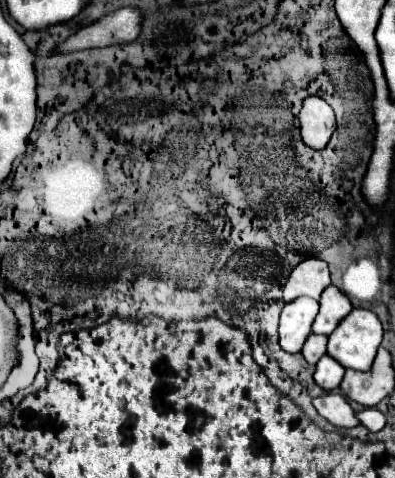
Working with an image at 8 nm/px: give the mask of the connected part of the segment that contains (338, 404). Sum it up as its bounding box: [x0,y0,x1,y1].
[313,393,357,427]

